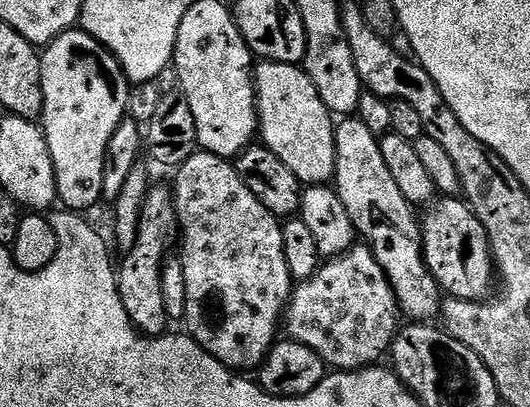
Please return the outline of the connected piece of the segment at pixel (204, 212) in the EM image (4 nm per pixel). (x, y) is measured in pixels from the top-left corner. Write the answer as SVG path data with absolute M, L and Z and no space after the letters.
M200 149L193 156L189 156L189 160L185 160L185 164L178 166L174 174L175 186L173 185L173 197L175 199L175 216L177 219L177 230L181 235L181 242L183 238L181 261L185 268L186 333L190 334L194 342L201 344L201 348L205 348L205 352L209 352L209 356L221 360L221 364L225 364L229 369L236 372L254 371L263 365L263 359L266 358L267 353L269 353L272 346L275 345L277 341L277 335L275 335L275 333L277 333L278 330L280 333L281 323L285 318L287 303L291 301L293 279L289 272L289 264L285 264L285 244L283 243L283 227L280 219L271 214L269 208L265 208L265 204L261 204L261 200L257 200L257 196L253 196L253 192L249 192L249 188L245 188L241 176L235 171L234 165L232 165L228 159L217 156L216 154L211 154L205 149Z

